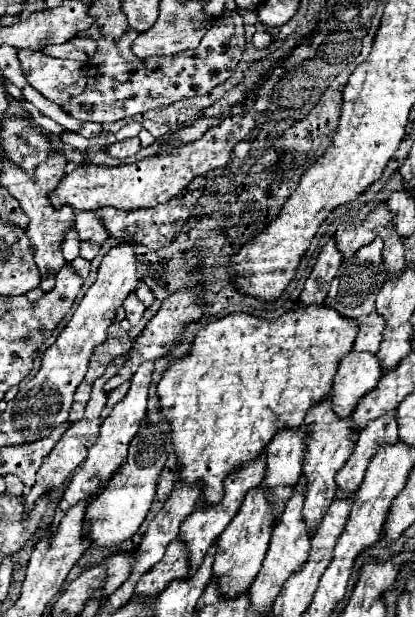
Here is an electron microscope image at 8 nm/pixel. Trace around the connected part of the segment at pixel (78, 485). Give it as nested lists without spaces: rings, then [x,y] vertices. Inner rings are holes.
[[[144,362],[138,372],[132,376],[132,384],[130,384],[130,390],[128,394],[124,396],[124,400],[120,400],[112,412],[108,414],[108,418],[102,422],[100,426],[100,436],[94,444],[88,444],[88,458],[84,460],[84,464],[76,470],[76,474],[72,476],[66,492],[64,492],[64,498],[60,502],[60,506],[56,508],[56,522],[78,502],[82,500],[90,500],[94,498],[98,486],[106,480],[110,480],[110,476],[124,464],[126,460],[126,452],[128,452],[128,444],[130,440],[134,438],[134,434],[138,432],[140,428],[140,422],[144,420],[146,416],[146,398],[148,398],[148,388],[150,388],[150,382],[152,382],[152,374],[154,374],[154,362]]]

